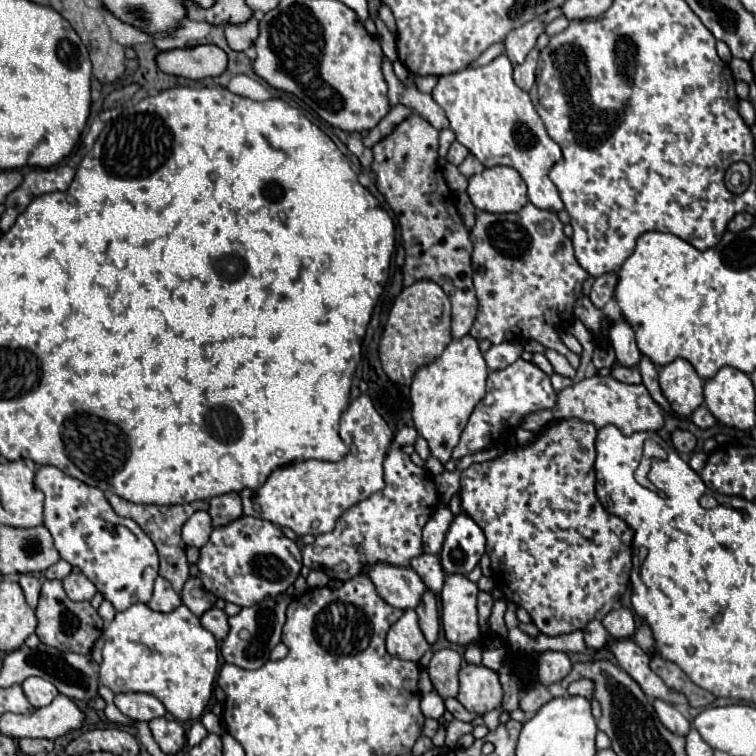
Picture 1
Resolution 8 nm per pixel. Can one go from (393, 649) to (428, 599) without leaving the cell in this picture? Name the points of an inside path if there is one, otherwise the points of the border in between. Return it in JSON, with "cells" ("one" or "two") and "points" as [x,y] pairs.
{"cells":"two","points":[[415,608],[415,611],[419,616],[419,625],[421,626],[421,631],[423,631],[425,639],[427,639],[427,641],[430,644]]}

